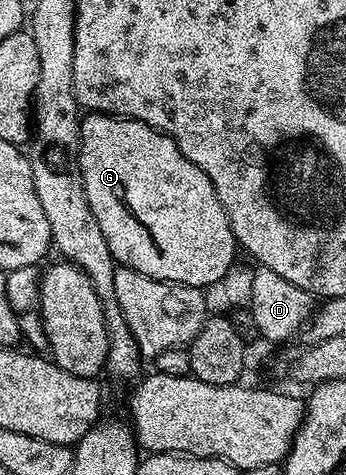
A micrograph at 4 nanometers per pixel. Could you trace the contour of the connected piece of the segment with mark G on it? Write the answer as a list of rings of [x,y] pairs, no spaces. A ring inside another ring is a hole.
[[[95,112],[86,115],[80,121],[81,135],[79,137],[79,159],[81,162],[81,177],[85,187],[85,197],[91,206],[91,214],[95,214],[95,222],[99,222],[99,230],[103,230],[103,238],[107,238],[107,246],[111,250],[114,261],[120,267],[139,270],[139,274],[147,274],[156,280],[166,280],[172,284],[186,284],[192,288],[208,289],[208,284],[220,285],[223,274],[227,274],[229,267],[238,259],[239,245],[237,239],[233,237],[233,231],[229,225],[227,214],[215,194],[215,186],[211,186],[211,178],[195,166],[179,150],[179,146],[173,137],[166,132],[159,131],[158,128],[147,126],[138,120],[127,120],[120,116],[106,116],[104,112]]]

